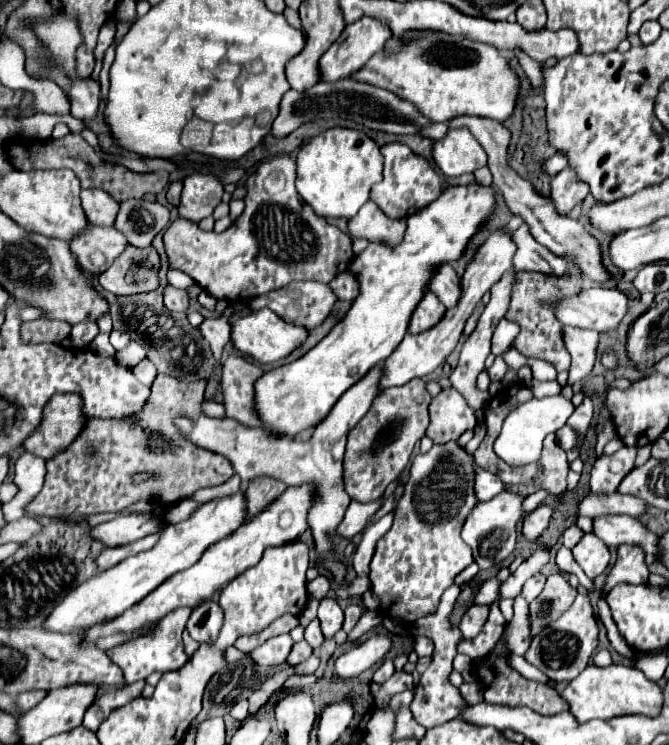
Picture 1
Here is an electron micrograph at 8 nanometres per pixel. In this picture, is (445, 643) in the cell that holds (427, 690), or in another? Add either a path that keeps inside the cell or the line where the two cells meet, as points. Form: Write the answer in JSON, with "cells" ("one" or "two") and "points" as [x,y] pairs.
{"cells":"one","points":[[438,675],[437,660]]}

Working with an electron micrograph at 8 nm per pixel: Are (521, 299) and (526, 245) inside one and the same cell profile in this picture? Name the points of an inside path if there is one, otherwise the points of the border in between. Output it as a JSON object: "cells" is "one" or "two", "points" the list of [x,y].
{"cells":"two","points":[[515,272],[519,272],[520,270],[527,270],[534,272],[543,272],[547,275],[567,275],[568,265],[565,257]]}

